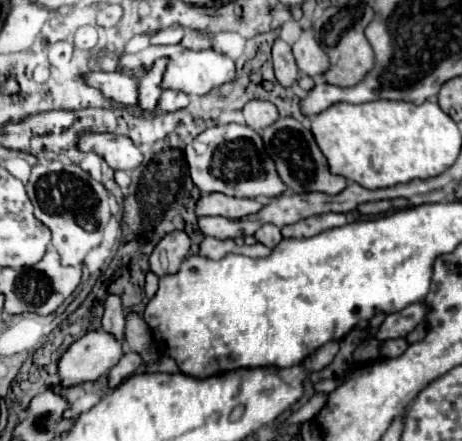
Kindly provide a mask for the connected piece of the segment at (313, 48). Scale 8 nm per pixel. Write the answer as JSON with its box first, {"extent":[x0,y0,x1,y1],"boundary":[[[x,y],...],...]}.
{"extent":[293,30,329,80],"boundary":[[[305,30],[301,34],[301,38],[293,44],[293,54],[295,54],[297,68],[315,80],[319,80],[323,76],[323,72],[327,72],[327,68],[329,68],[327,54],[315,40],[313,30]]]}

